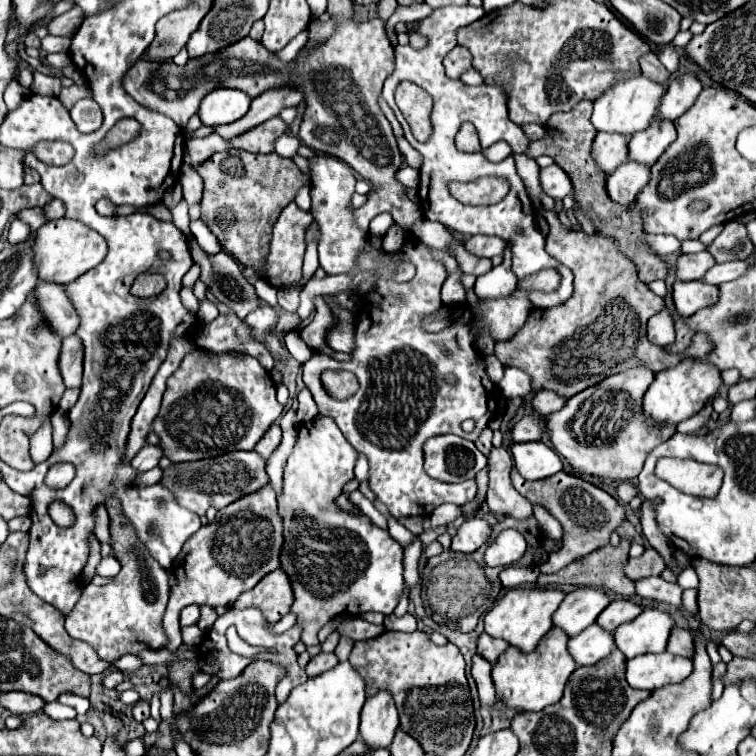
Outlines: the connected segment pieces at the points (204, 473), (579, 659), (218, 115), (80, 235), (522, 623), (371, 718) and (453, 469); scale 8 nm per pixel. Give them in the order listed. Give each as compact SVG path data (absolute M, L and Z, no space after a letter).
M228 452L210 460L198 460L192 464L172 464L164 470L162 482L178 496L178 504L196 512L206 514L210 506L216 510L240 500L242 496L254 494L268 484L268 474L264 470L266 460L258 452Z
M592 624L578 636L574 636L568 644L570 654L574 656L578 666L592 666L598 660L604 660L610 656L610 652L616 648L614 634L604 630L598 624Z
M216 88L204 96L200 102L198 116L206 126L230 124L242 118L250 108L250 96L236 88Z
M58 218L46 222L38 232L36 232L36 246L34 250L38 252L38 278L46 282L56 282L56 284L70 284L76 278L80 278L84 272L92 270L98 266L106 254L108 254L108 244L106 240L82 224L80 220L70 220L70 218Z
M512 588L508 590L496 604L494 608L484 616L484 626L486 632L494 638L504 638L512 646L518 646L520 650L532 652L542 636L552 628L552 616L558 610L558 606L564 600L562 590L554 588Z
M388 690L370 696L362 708L360 738L370 748L388 748L398 728L398 710Z
M444 434L424 444L424 470L434 480L464 482L474 478L484 466L486 456L474 442L460 436Z

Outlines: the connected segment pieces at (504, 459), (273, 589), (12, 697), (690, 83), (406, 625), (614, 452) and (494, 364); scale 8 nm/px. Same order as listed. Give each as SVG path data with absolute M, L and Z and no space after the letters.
M492 448L488 456L490 468L490 484L488 484L488 498L486 504L490 512L498 518L514 518L524 520L533 514L533 505L514 490L510 482L510 468L512 458L504 448Z
M282 568L270 572L270 576L262 578L258 586L254 586L250 592L240 596L234 606L236 608L248 608L248 606L258 606L264 616L270 622L280 620L292 606L294 602L294 592L292 592L292 582Z
M6 692L2 694L2 706L6 710L10 710L12 714L34 714L40 712L44 708L44 700L40 696L34 694L26 694L26 692Z
M692 72L670 80L666 96L662 98L662 104L656 112L656 118L668 118L668 120L680 118L696 102L700 92L702 92L702 82Z
M390 614L385 616L383 624L387 631L414 632L416 630L416 618L412 614L404 614L404 616Z
M644 366L614 374L600 384L594 384L594 388L586 388L578 396L572 396L562 410L546 418L556 452L566 458L576 474L594 474L616 482L632 482L642 470L646 456L658 444L674 436L676 426L656 428L646 424L642 398L652 380L654 372Z
M484 356L484 364L486 364L486 374L490 376L490 380L494 384L498 384L498 380L502 380L502 372L504 372L502 362L498 362L496 356Z

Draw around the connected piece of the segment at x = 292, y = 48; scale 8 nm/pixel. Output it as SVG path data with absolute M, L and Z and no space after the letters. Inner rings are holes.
M306 28L304 32L300 32L292 42L288 42L282 50L274 52L274 54L278 56L278 60L280 60L280 62L288 62L288 60L292 60L292 58L300 52L300 48L306 44L306 36L308 36L308 28Z

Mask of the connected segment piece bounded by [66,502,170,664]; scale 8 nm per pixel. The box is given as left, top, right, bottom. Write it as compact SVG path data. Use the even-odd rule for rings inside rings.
M108 504L108 514L112 522L112 546L122 564L122 572L114 578L114 584L108 586L84 586L82 600L74 606L74 612L66 618L66 632L92 646L98 656L114 664L126 654L138 654L142 650L160 650L166 648L168 638L162 628L162 618L168 604L168 576L164 568L138 544L138 538L130 528L122 524L118 504Z

